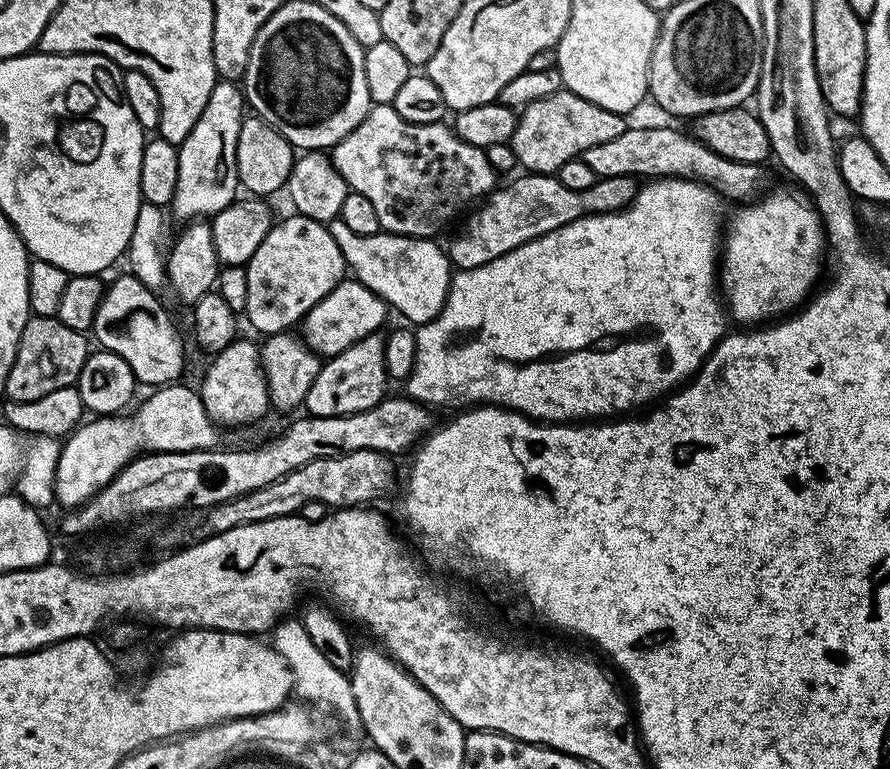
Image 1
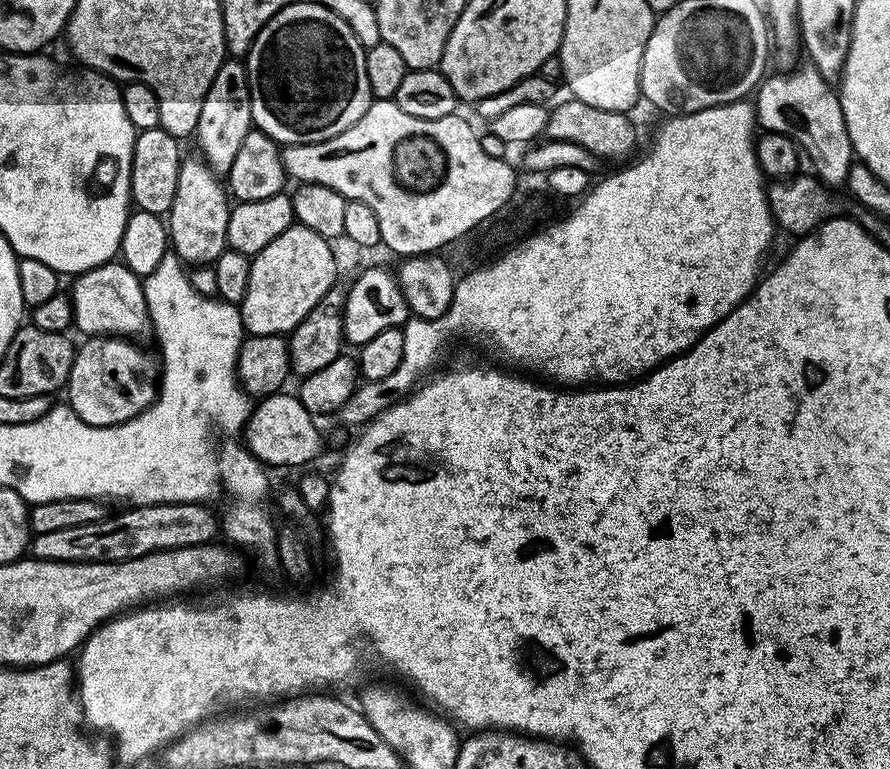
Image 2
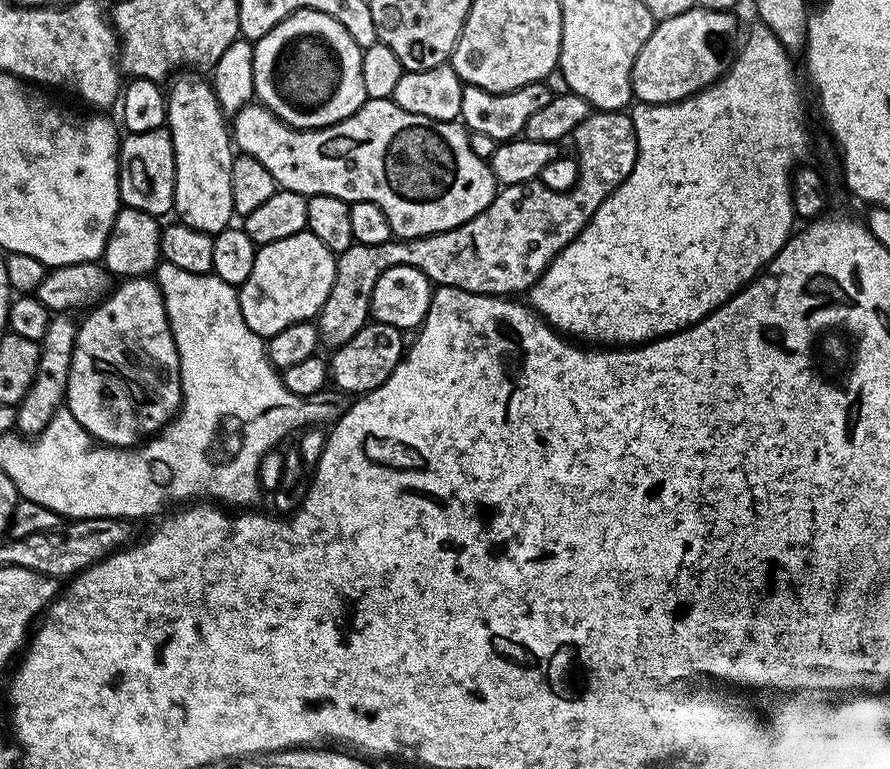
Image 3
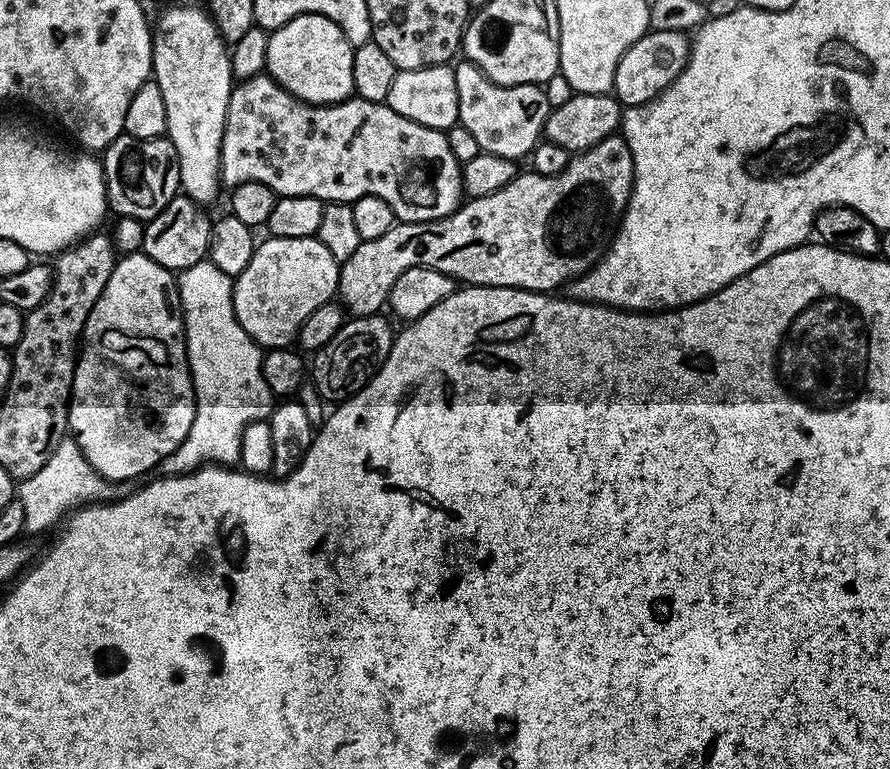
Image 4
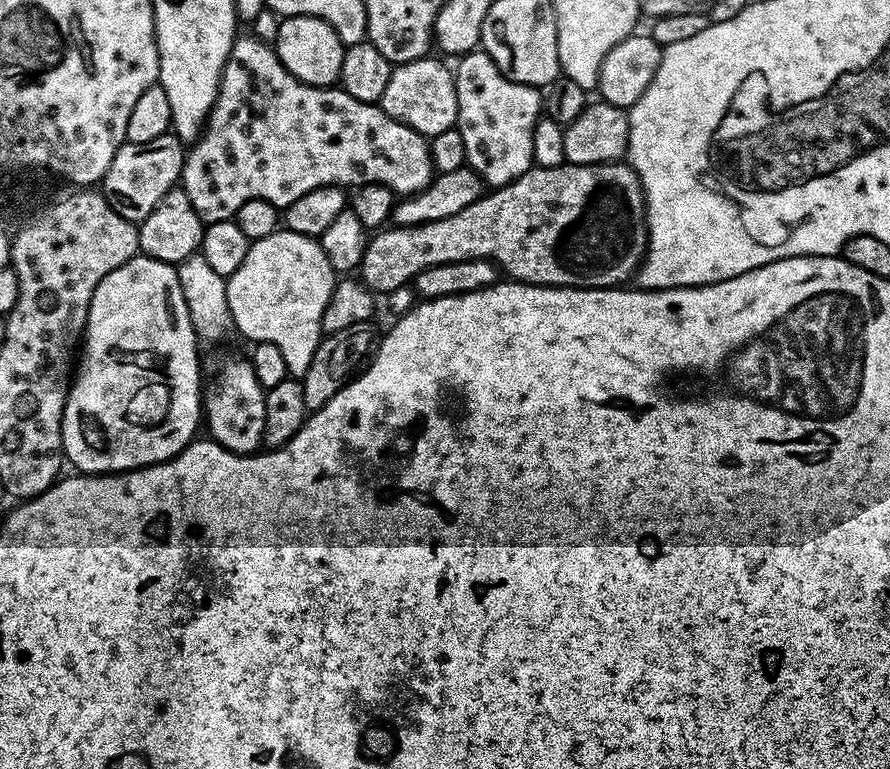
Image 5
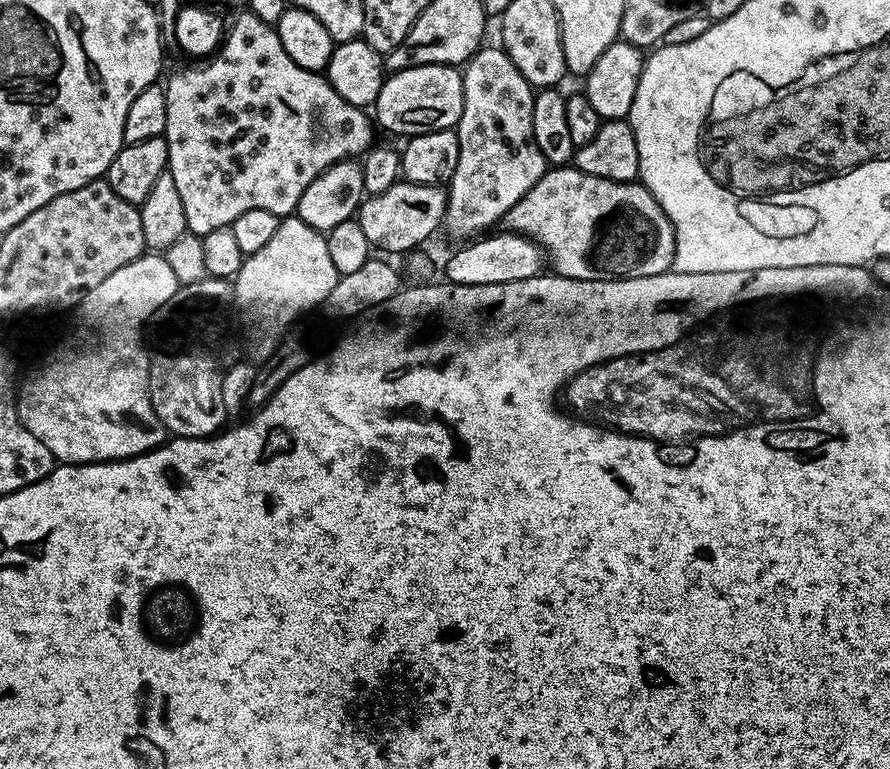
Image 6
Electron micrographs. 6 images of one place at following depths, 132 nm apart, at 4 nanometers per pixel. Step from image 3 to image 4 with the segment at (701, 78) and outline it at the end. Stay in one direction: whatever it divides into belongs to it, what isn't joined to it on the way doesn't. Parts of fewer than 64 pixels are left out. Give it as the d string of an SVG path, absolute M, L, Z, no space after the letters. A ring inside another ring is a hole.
M674 30L661 32L649 31L626 54L622 54L622 62L618 62L618 70L614 74L612 92L621 105L637 108L639 104L649 104L657 99L682 74L685 62L688 61L690 40L685 33Z

